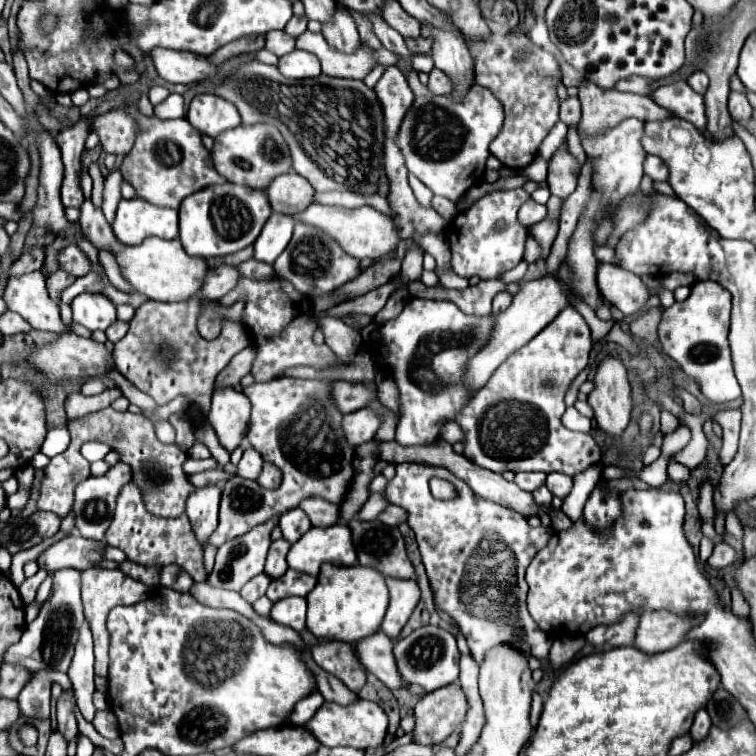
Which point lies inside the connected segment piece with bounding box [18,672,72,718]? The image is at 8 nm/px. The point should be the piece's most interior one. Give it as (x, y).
(34, 700)

